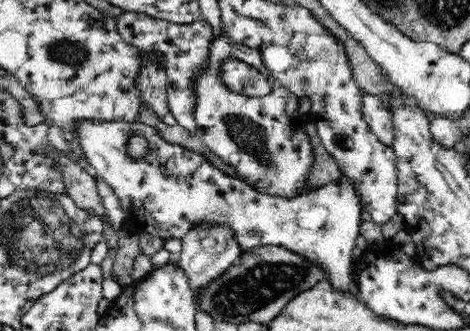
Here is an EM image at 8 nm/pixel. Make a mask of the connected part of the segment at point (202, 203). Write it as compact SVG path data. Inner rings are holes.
M86 120L78 123L78 132L87 162L117 196L125 214L122 229L129 234L147 232L164 241L181 240L194 226L227 226L236 236L241 254L250 254L267 245L286 248L322 265L332 287L348 291L363 206L354 183L344 175L340 184L328 184L290 198L294 202L278 202L278 197L258 198L258 192L241 180L227 176L202 154L165 142L153 127L142 122ZM135 135L146 139L147 153L140 158L130 155L130 139Z

